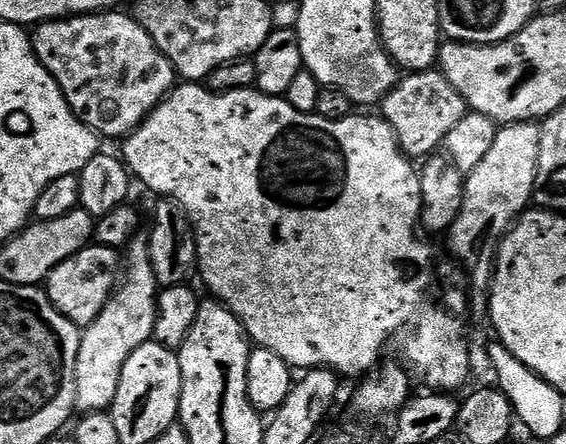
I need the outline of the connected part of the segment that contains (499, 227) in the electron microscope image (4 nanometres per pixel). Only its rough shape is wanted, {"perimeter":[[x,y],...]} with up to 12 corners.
{"perimeter":[[537,123],[499,127],[465,173],[450,252],[485,313],[498,248],[531,207]]}

